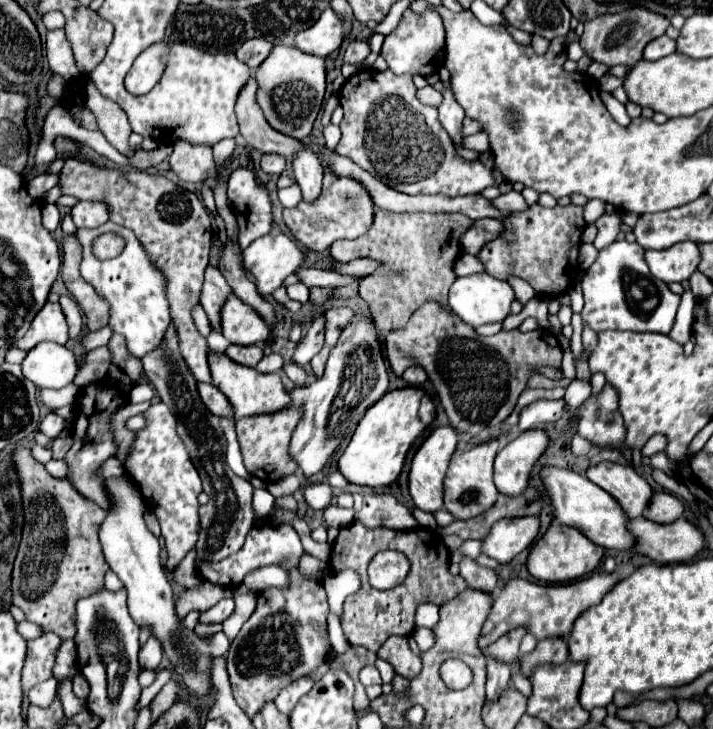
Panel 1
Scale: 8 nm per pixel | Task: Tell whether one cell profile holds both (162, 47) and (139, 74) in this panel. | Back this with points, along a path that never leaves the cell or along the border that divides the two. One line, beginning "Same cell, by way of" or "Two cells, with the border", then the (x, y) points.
Same cell, by way of (147, 59)

